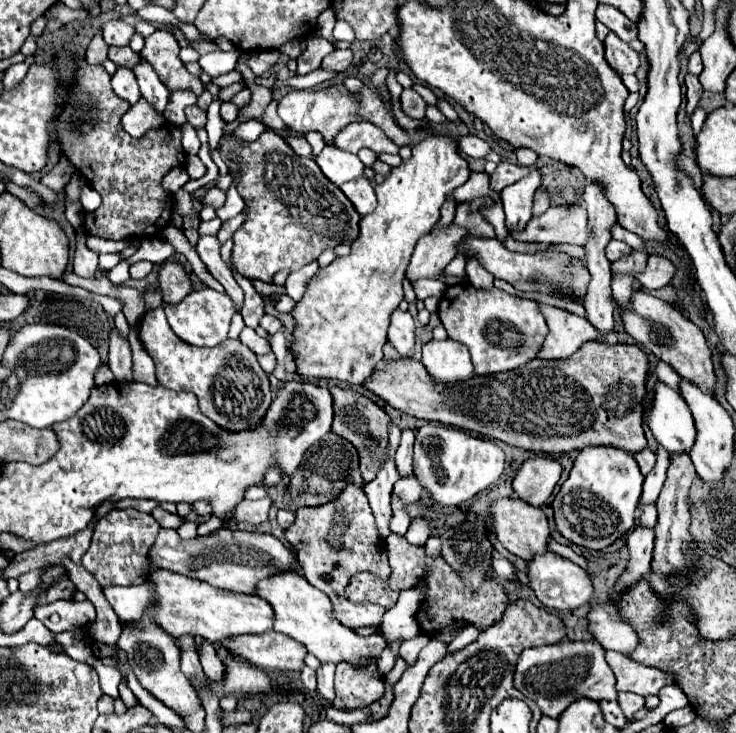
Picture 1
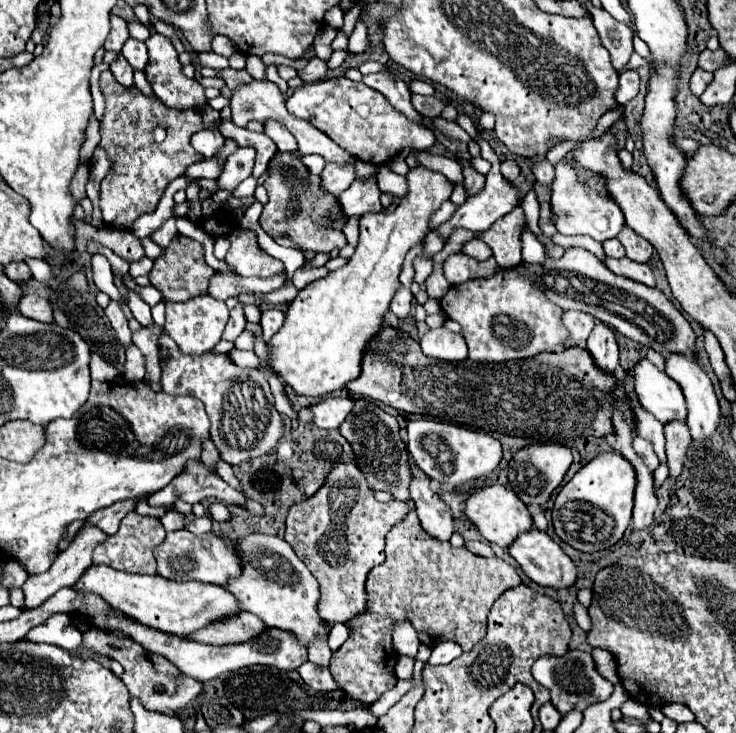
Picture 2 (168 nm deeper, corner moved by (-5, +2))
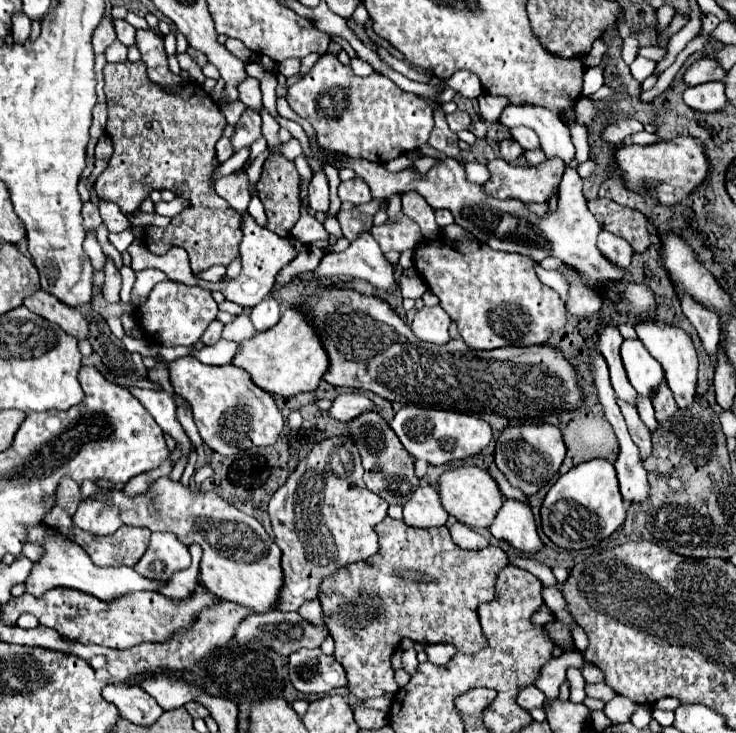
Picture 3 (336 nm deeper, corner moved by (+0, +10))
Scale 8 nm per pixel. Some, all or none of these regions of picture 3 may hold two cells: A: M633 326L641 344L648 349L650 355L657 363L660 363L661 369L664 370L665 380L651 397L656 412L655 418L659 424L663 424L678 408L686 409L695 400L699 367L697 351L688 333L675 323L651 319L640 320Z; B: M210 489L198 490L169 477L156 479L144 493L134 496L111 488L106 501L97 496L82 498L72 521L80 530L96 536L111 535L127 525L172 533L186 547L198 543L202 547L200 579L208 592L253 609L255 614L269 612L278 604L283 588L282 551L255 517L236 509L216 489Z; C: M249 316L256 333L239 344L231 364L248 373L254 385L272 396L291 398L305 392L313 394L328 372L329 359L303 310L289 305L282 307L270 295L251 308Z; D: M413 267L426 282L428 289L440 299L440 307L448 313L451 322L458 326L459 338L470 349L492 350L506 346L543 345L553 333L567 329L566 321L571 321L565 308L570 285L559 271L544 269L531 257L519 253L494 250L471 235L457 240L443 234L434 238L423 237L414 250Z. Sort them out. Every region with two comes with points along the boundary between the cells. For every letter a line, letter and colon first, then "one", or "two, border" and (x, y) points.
A: two, border (665, 379), (667, 387), (679, 407)
B: one
C: two, border (282, 307), (278, 320), (270, 328), (256, 332)
D: two, border (535, 262), (534, 269), (537, 276), (557, 294), (564, 304)

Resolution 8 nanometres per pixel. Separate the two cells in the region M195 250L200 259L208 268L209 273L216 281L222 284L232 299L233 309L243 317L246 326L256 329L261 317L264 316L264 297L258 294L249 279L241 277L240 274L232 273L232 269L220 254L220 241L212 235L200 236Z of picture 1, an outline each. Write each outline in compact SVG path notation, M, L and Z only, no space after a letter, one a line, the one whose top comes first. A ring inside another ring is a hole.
M204 235L200 236L197 242L195 250L200 255L200 259L204 262L212 277L222 284L222 287L226 290L225 294L228 294L229 298L232 299L235 312L240 312L244 304L244 290L237 283L232 269L220 254L221 245L218 237Z
M234 273L237 283L244 290L244 304L240 310L240 315L243 317L246 326L256 329L259 326L261 317L264 316L264 297L258 294L249 279L241 277L240 274Z

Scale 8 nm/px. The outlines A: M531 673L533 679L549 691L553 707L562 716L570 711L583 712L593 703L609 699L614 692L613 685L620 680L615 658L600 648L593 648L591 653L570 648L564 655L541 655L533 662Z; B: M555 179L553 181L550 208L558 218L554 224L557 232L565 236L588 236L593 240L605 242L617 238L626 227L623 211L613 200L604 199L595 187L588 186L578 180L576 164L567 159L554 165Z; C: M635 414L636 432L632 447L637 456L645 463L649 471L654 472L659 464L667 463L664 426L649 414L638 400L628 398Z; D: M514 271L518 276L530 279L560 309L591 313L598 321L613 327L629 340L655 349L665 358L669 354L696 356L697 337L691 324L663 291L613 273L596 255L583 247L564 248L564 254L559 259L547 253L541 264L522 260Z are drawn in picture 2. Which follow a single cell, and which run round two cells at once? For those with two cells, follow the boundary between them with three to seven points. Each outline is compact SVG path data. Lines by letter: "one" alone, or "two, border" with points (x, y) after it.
A: two, border (591, 653), (590, 655), (596, 664), (596, 668), (613, 684)
B: one
C: two, border (635, 434), (649, 441), (660, 463)
D: one

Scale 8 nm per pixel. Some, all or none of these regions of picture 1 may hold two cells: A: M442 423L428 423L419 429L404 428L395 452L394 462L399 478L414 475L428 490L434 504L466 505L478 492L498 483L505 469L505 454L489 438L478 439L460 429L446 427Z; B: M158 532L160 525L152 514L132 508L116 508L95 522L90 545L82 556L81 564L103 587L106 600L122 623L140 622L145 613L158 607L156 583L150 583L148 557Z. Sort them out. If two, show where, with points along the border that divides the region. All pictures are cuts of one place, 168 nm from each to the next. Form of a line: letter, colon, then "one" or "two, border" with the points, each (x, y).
A: two, border (415, 430), (412, 443), (413, 473)
B: two, border (149, 579), (144, 580), (140, 584), (108, 585), (103, 588)

